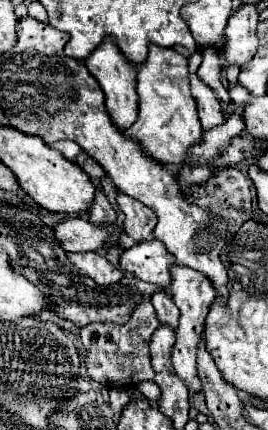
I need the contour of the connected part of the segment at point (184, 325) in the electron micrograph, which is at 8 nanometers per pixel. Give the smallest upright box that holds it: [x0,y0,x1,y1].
[168,264,216,396]

